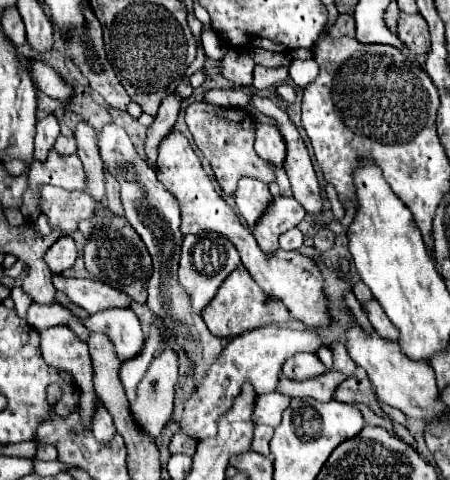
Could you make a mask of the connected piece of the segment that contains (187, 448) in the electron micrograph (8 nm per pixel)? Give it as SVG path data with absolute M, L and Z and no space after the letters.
M176 431L172 441L170 441L170 453L184 453L184 455L194 455L196 453L196 441L190 439L188 435L184 435L182 431Z

